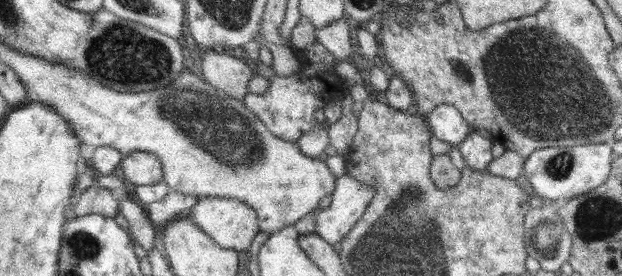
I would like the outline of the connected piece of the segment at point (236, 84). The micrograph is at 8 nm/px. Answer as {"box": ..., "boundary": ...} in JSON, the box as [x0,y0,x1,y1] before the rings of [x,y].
{"box":[201,49,253,100],"boundary":[[[210,49],[201,61],[204,80],[212,87],[240,100],[249,93],[248,81],[253,79],[253,73],[248,62],[226,49],[221,53]]]}

